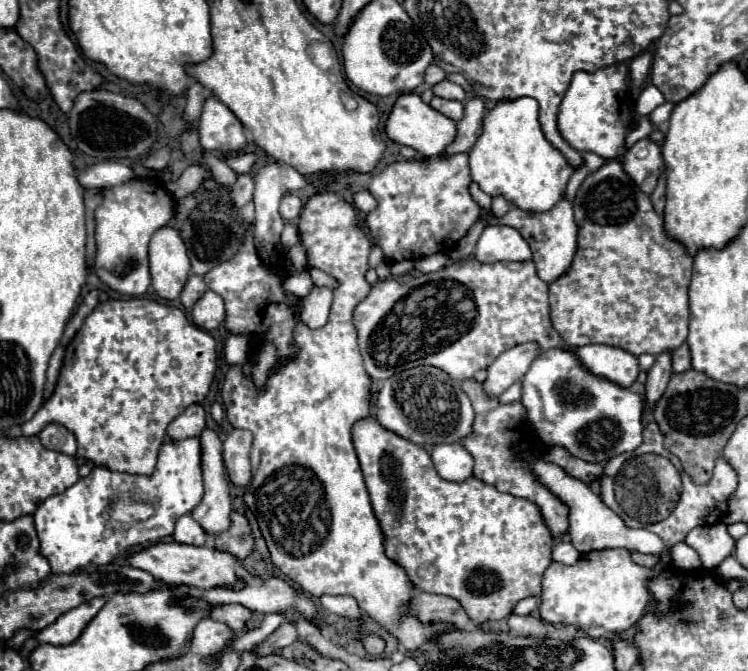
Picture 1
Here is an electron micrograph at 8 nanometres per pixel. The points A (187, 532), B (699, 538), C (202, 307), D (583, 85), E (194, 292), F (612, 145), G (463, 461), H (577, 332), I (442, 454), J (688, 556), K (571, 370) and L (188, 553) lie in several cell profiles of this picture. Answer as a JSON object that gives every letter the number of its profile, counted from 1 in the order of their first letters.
{"A":1,"B":2,"C":3,"D":4,"E":5,"F":4,"G":6,"H":7,"I":6,"J":8,"K":9,"L":10}

